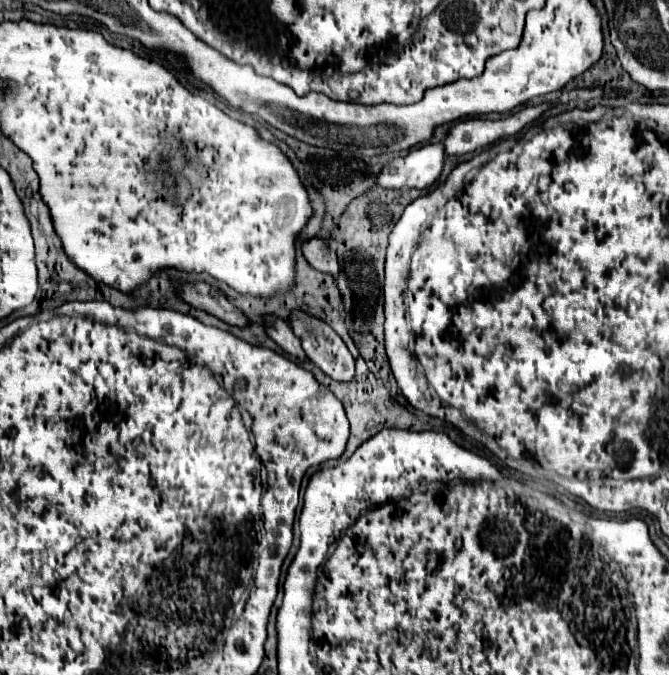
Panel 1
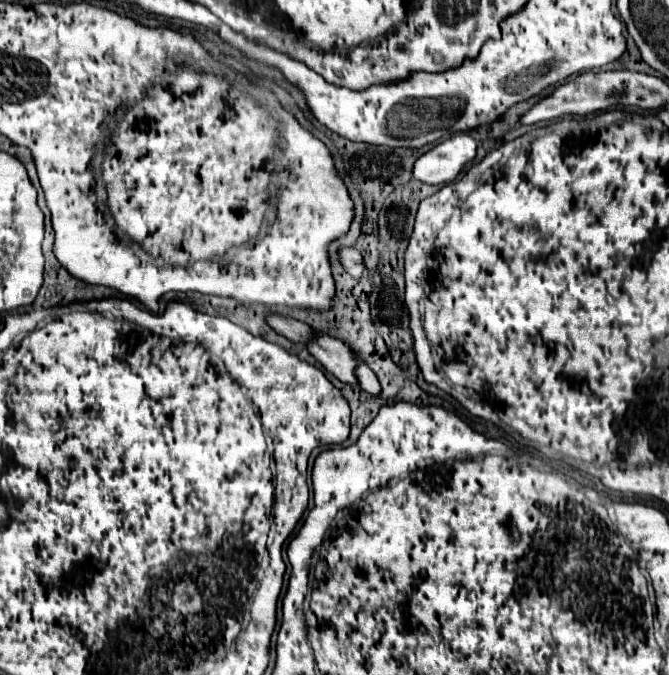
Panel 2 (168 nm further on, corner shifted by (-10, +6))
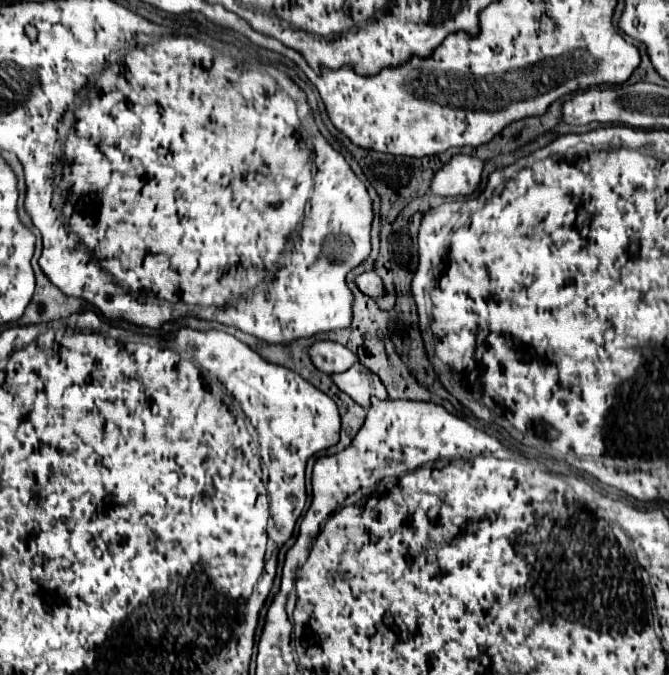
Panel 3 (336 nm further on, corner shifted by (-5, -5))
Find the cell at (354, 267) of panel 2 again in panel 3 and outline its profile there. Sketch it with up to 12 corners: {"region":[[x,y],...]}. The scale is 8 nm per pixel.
{"region":[[375,271],[355,279],[365,295],[381,299],[383,281]]}

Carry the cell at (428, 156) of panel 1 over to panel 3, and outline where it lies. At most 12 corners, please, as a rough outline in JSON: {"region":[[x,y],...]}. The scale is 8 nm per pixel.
{"region":[[455,155],[431,181],[443,197],[471,195],[483,161]]}

